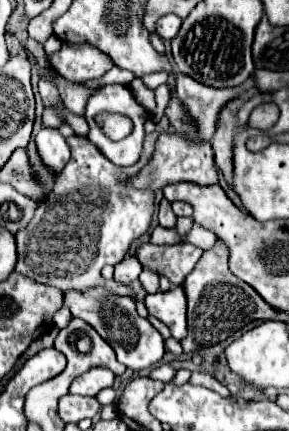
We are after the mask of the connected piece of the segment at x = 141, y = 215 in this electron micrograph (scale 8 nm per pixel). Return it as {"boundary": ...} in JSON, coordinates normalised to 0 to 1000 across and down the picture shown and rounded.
{"boundary":[[[547,304],[505,313],[484,374],[422,392],[367,374],[367,364],[339,355],[339,341],[318,336],[318,327],[298,327],[298,318],[235,318],[228,332],[249,364],[228,378],[228,392],[194,415],[173,452],[131,476],[104,522],[55,541],[55,629],[125,657],[180,661],[208,675],[304,675],[360,664],[401,684],[467,694],[478,731],[505,740],[512,722],[498,698],[478,694],[446,664],[346,643],[346,624],[374,610],[415,610],[450,564],[491,550],[519,527],[533,499],[533,443],[457,439],[443,415],[512,383],[533,360],[540,323]]]}

